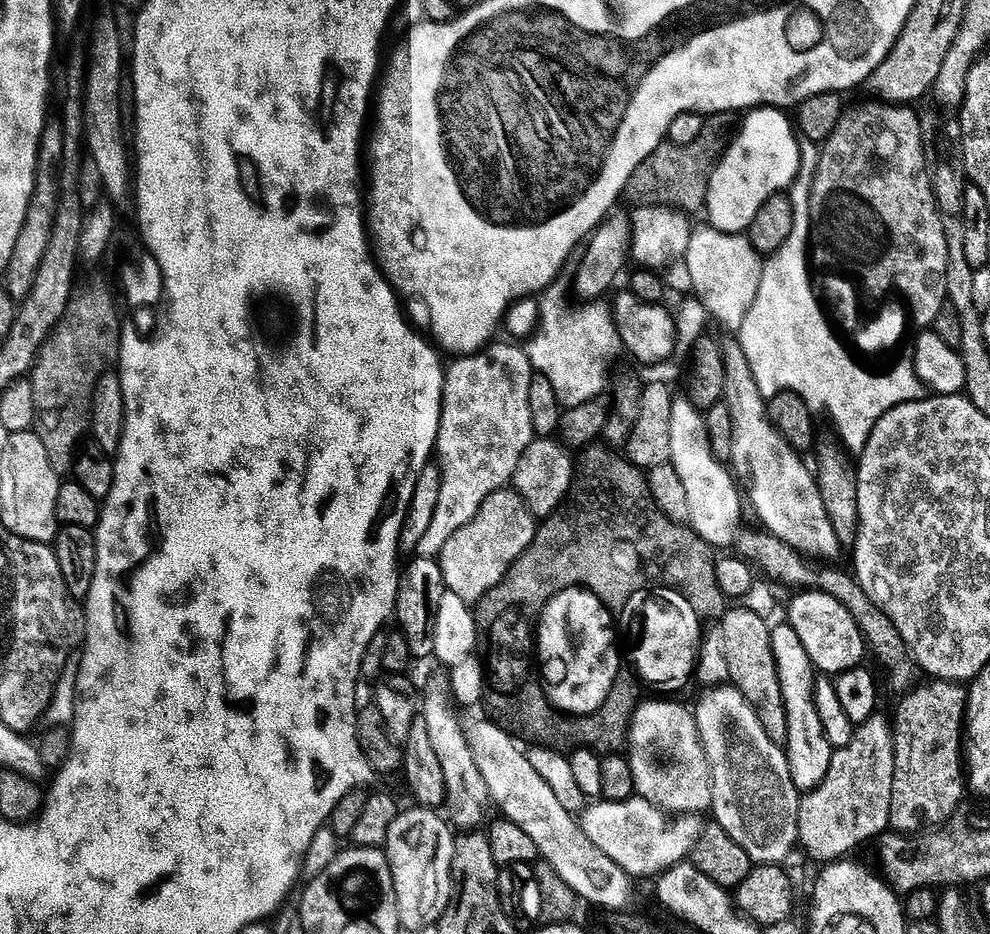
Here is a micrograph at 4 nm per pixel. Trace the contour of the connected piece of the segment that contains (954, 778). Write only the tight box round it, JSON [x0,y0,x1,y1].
[890,678,970,836]

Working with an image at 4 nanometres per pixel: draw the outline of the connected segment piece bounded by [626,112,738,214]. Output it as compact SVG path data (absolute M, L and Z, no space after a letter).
M724 112L707 117L701 124L704 125L693 140L685 144L660 144L658 150L654 150L654 154L650 154L650 158L646 158L638 170L634 170L626 193L627 199L633 200L633 205L671 208L685 214L693 214L705 207L712 171L731 143L738 128L738 120L733 113Z

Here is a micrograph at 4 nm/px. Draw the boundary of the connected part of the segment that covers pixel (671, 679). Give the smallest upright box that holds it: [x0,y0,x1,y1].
[632,598,702,694]

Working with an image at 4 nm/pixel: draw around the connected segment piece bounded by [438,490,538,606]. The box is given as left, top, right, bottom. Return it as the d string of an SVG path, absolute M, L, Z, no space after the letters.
M501 490L490 494L490 498L482 502L482 510L474 514L474 522L466 522L466 526L462 526L462 530L458 530L458 534L454 534L438 553L445 589L458 594L469 606L476 606L491 592L493 595L514 562L518 562L530 542L534 542L537 527L537 517L532 515L516 491Z

